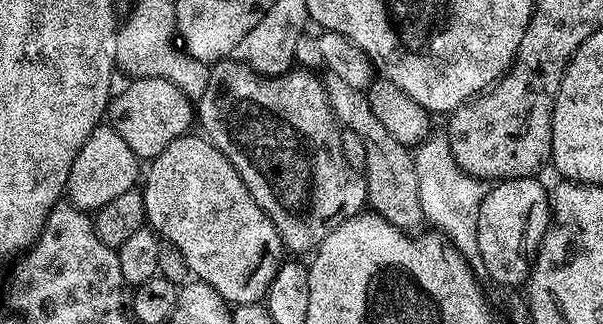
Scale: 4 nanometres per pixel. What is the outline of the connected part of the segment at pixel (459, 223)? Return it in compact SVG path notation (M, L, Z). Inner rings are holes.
M447 130L431 132L417 146L413 159L418 172L418 195L425 220L431 223L463 257L469 269L478 277L485 276L486 263L480 249L480 215L482 201L488 192L488 185L465 172L453 155L450 135Z

